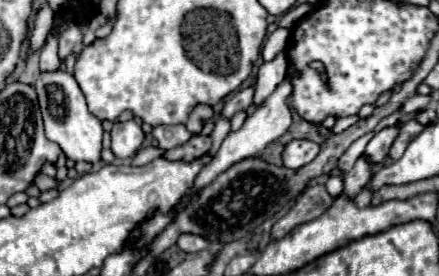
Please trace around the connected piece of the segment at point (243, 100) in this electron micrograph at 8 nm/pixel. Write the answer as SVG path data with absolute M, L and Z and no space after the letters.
M248 86L248 88L242 88L238 90L236 94L232 94L222 110L222 116L224 118L232 118L238 110L246 110L250 104L252 104L252 96L254 96L254 86Z

